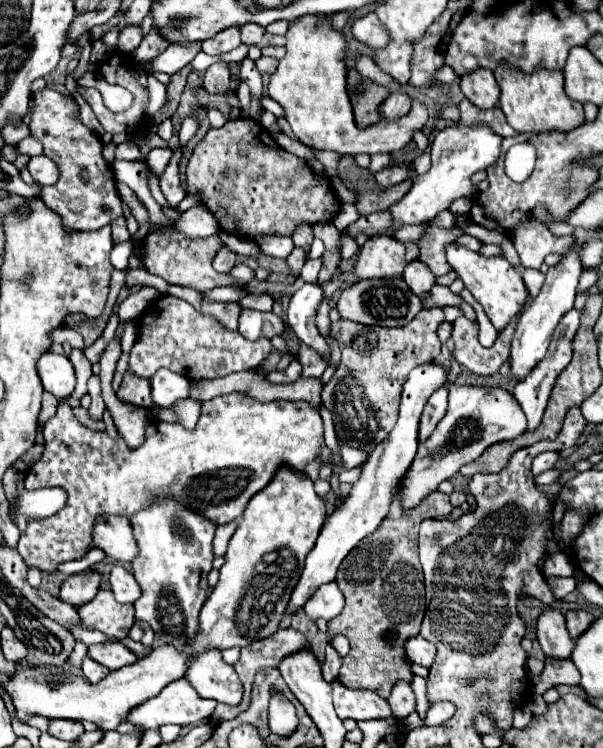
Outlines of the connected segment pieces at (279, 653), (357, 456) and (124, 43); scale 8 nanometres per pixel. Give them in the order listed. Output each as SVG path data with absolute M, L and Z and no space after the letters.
M292 628L278 630L264 640L256 640L256 642L240 648L240 658L234 664L234 670L244 684L242 704L238 708L228 708L228 714L226 712L220 714L220 718L214 718L214 722L218 724L224 720L232 720L250 706L250 688L254 682L252 678L258 668L278 666L284 656L290 656L290 654L296 654L302 650L310 650L310 642L304 638L304 634L300 634Z
M340 444L340 460L342 460L344 470L352 470L352 468L366 464L368 452L364 452L360 448L350 448L348 444Z
M140 26L136 28L122 28L118 34L118 44L116 44L116 52L122 56L128 56L138 44L142 42L142 34L140 34Z

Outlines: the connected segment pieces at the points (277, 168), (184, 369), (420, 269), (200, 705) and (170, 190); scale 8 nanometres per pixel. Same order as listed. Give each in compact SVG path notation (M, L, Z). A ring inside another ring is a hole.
M236 118L226 122L224 128L210 130L206 138L196 146L188 162L186 180L188 194L200 192L200 200L218 218L222 230L240 234L242 238L258 238L262 234L292 236L294 228L302 222L316 224L334 220L340 206L334 192L328 188L328 182L314 178L310 168L298 156L280 148L266 128L262 128L256 120L248 118Z
M160 296L138 320L138 336L130 350L128 370L146 380L150 380L158 368L168 368L188 380L214 380L230 372L258 368L268 358L270 350L270 340L246 340L240 332L224 328L214 316L198 312L186 300Z
M414 260L406 266L404 270L404 280L408 284L408 288L416 294L416 296L424 296L430 292L430 288L436 284L436 278L434 274L430 272L430 268L420 262L420 260Z
M176 680L168 684L158 696L140 704L128 714L128 722L144 728L158 728L162 724L198 724L208 720L216 708L214 700L204 700L196 694L188 680Z
M174 144L174 154L170 158L170 164L166 166L166 170L160 176L160 188L162 194L166 196L166 200L170 202L170 206L178 206L182 202L182 198L186 196L186 190L182 188L182 180L180 180L180 158L184 152L182 144Z

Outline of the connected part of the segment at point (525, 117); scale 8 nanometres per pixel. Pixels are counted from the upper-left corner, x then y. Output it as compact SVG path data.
M502 66L494 72L498 84L500 84L500 108L512 128L516 132L570 132L584 124L584 110L582 104L576 104L574 100L568 100L564 96L564 76L562 72L548 72L540 68L540 72L534 72L532 76L524 76L516 68Z

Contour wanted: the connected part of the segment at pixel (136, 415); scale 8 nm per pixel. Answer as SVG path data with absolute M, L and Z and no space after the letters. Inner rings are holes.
M106 384L106 388L102 388L102 398L104 398L106 408L110 410L114 424L116 424L120 436L124 438L126 446L130 450L136 450L144 442L144 432L146 432L146 426L150 424L148 412L144 412L142 408L136 408L132 404L120 404L120 400L116 398L116 394L112 390L112 384Z

